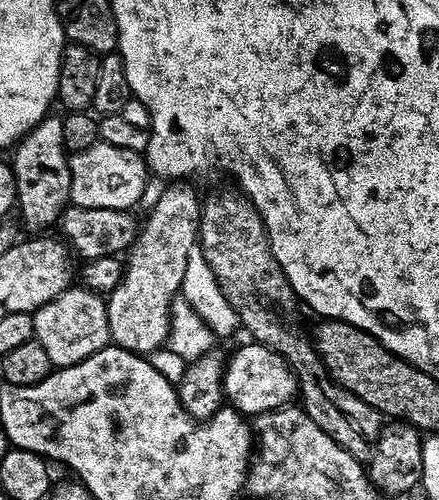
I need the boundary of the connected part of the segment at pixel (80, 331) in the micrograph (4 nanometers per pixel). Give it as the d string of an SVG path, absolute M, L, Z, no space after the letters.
M73 284L69 289L59 292L55 300L33 311L34 339L43 344L43 349L47 351L47 356L51 356L54 367L74 366L110 345L105 303L106 299L101 294L86 289L81 284Z

